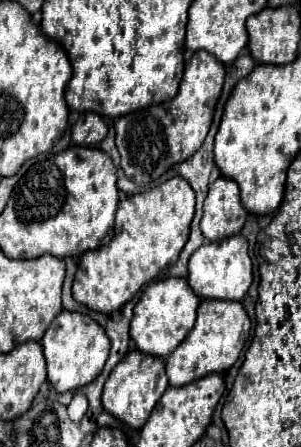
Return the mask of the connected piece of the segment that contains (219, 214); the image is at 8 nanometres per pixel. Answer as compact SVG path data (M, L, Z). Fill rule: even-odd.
M222 176L208 188L200 230L204 238L210 242L234 236L242 230L246 214L248 212L240 202L238 184Z

